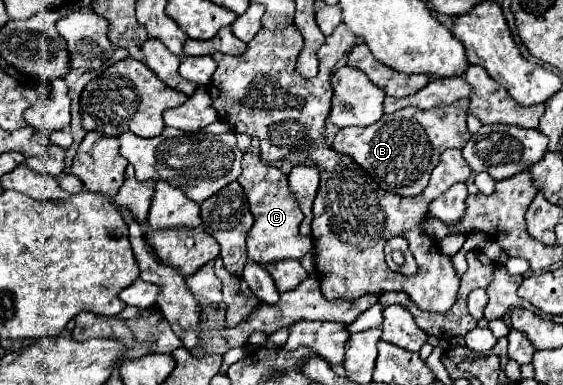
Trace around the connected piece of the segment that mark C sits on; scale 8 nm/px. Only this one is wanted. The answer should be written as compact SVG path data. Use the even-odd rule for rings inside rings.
M253 139L251 151L243 155L241 167L243 167L243 173L237 181L243 187L251 213L255 217L255 223L247 235L247 257L259 265L267 265L273 261L281 261L281 259L301 259L305 253L313 249L313 243L311 239L303 237L299 231L303 213L297 207L295 197L291 195L287 187L287 175L281 169L261 163L257 139Z

